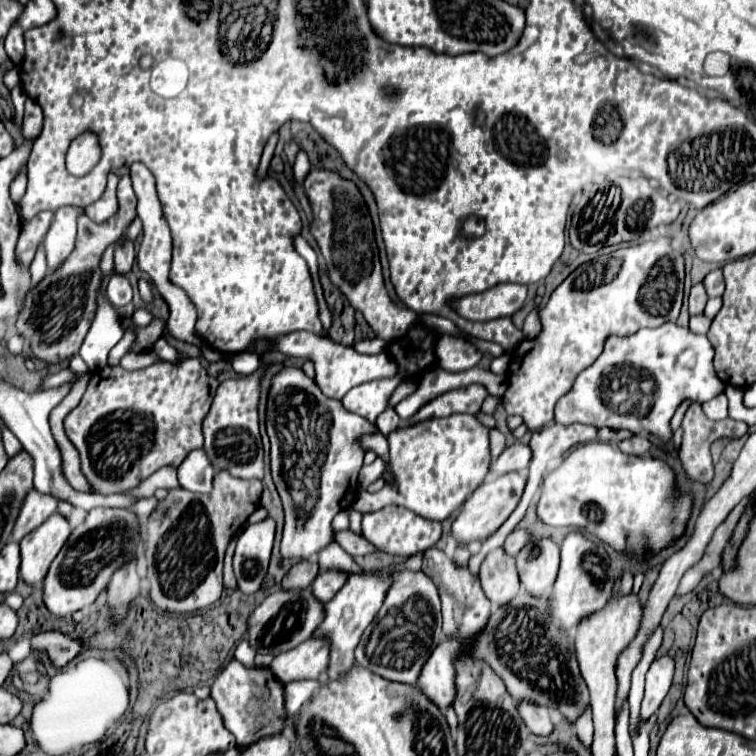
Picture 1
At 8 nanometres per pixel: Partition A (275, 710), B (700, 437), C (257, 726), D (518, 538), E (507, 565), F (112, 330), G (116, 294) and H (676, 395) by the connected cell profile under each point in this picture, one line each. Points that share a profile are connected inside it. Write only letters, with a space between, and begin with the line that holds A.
A C
B
D
E
F
G
H

